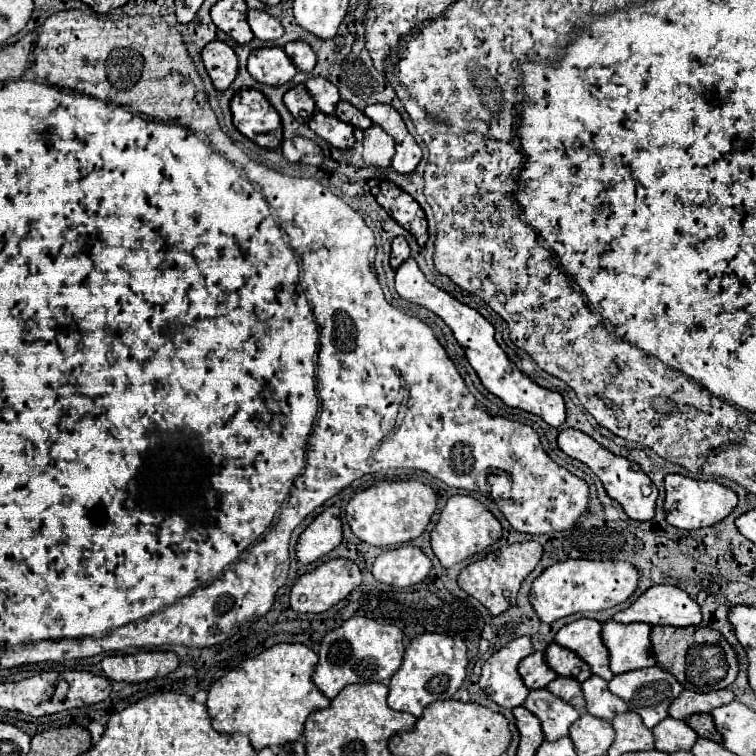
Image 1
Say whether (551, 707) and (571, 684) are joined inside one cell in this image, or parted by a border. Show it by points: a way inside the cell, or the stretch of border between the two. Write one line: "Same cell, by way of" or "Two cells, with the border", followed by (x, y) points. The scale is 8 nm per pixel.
Two cells, with the border (546, 688), (550, 693), (556, 695), (557, 698), (560, 697), (562, 701), (569, 703), (582, 713)

